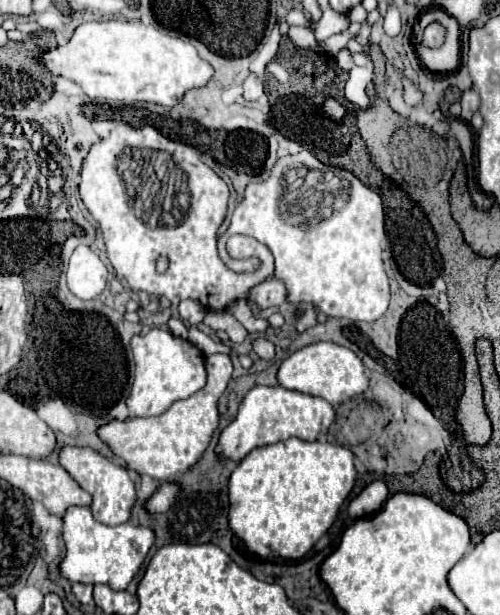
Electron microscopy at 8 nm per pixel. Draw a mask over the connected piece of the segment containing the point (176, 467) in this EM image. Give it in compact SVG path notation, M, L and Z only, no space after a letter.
M209 354L205 356L205 370L209 370L209 380L205 388L185 400L177 400L161 416L111 420L97 428L97 436L111 448L115 458L123 460L127 470L147 474L153 480L163 482L171 480L175 474L185 472L201 458L219 424L217 400L231 380L233 364L227 354Z

